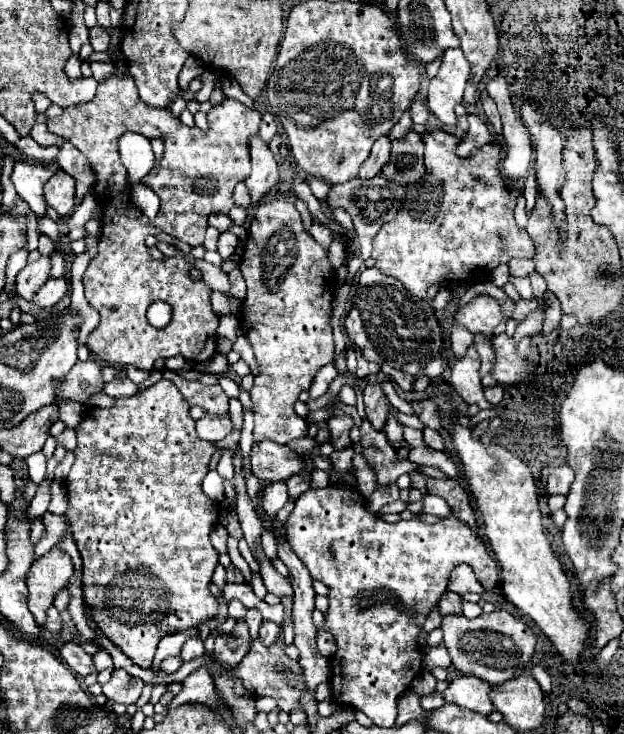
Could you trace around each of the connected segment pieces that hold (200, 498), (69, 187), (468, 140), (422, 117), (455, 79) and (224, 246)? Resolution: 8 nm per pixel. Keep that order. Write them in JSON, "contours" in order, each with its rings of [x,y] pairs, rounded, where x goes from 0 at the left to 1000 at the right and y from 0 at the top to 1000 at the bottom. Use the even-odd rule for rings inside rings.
{"contours":[[[[253,518],[247,526],[218,534],[215,540],[205,542],[183,542],[183,553],[179,556],[144,556],[138,569],[119,583],[122,594],[125,594],[125,608],[119,613],[122,629],[106,651],[106,668],[109,668],[109,695],[106,695],[106,706],[112,714],[112,725],[125,741],[131,766],[135,766],[135,785],[131,785],[131,801],[135,801],[135,820],[144,826],[154,826],[151,834],[151,845],[160,853],[160,858],[186,877],[192,880],[192,886],[224,910],[240,910],[253,872],[263,864],[282,864],[292,858],[301,858],[308,853],[317,853],[337,842],[343,842],[349,837],[349,812],[343,812],[337,807],[337,796],[340,796],[340,782],[343,774],[349,768],[349,752],[343,749],[340,738],[337,738],[337,725],[343,719],[343,714],[349,711],[349,695],[343,689],[343,684],[324,670],[324,651],[333,643],[333,632],[340,619],[346,616],[343,602],[333,599],[321,599],[314,594],[314,575],[304,567],[304,548],[292,540],[292,534],[272,523],[269,518]],[[250,796],[260,804],[260,815],[266,817],[269,831],[266,834],[253,834],[253,847],[250,847]]],[[[96,232],[74,248],[71,270],[96,294],[109,294],[119,286],[119,243]]],[[[753,155],[753,158],[750,158],[750,169],[753,169],[750,183],[747,183],[747,185],[740,188],[740,193],[731,199],[731,210],[740,213],[740,215],[756,213],[769,199],[776,199],[776,196],[782,196],[782,193],[792,191],[785,174],[782,174],[766,158]]],[[[663,136],[660,144],[657,144],[657,158],[660,158],[660,166],[683,169],[683,163],[686,163],[686,147],[673,136]]],[[[737,65],[715,68],[708,76],[708,90],[702,101],[689,109],[686,120],[686,147],[692,155],[718,169],[731,169],[728,144],[740,139],[740,125],[747,117],[747,109],[753,104],[753,87]]],[[[356,316],[356,319],[353,319],[349,346],[353,346],[356,351],[369,351],[369,349],[375,346],[378,335],[381,335],[381,324],[378,324],[375,319],[369,319],[369,316]]]]}

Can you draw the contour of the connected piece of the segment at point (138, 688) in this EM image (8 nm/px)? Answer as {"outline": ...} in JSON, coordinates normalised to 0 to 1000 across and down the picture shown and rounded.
{"outline":[[[183,913],[176,929],[163,935],[163,943],[170,946],[173,954],[205,962],[205,959],[218,959],[218,954],[228,946],[228,937],[231,929],[224,924],[215,924],[199,913]]]}

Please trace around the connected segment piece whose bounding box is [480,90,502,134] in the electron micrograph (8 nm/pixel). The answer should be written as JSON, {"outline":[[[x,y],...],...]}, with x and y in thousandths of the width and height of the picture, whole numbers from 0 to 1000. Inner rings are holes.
{"outline":[[[779,123],[769,128],[769,134],[772,134],[772,147],[776,147],[776,153],[779,153],[779,161],[785,163],[792,180],[801,183],[801,180],[804,180],[804,166],[801,166],[801,155],[798,155],[798,150],[795,150],[792,136],[782,131]]]}

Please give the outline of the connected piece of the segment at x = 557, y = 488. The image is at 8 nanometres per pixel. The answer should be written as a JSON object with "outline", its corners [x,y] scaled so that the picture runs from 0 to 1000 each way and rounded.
{"outline":[[[897,635],[878,649],[878,659],[875,659],[878,673],[907,676],[913,670],[917,657],[920,657],[920,643],[913,643],[913,638],[907,638],[907,635]]]}

